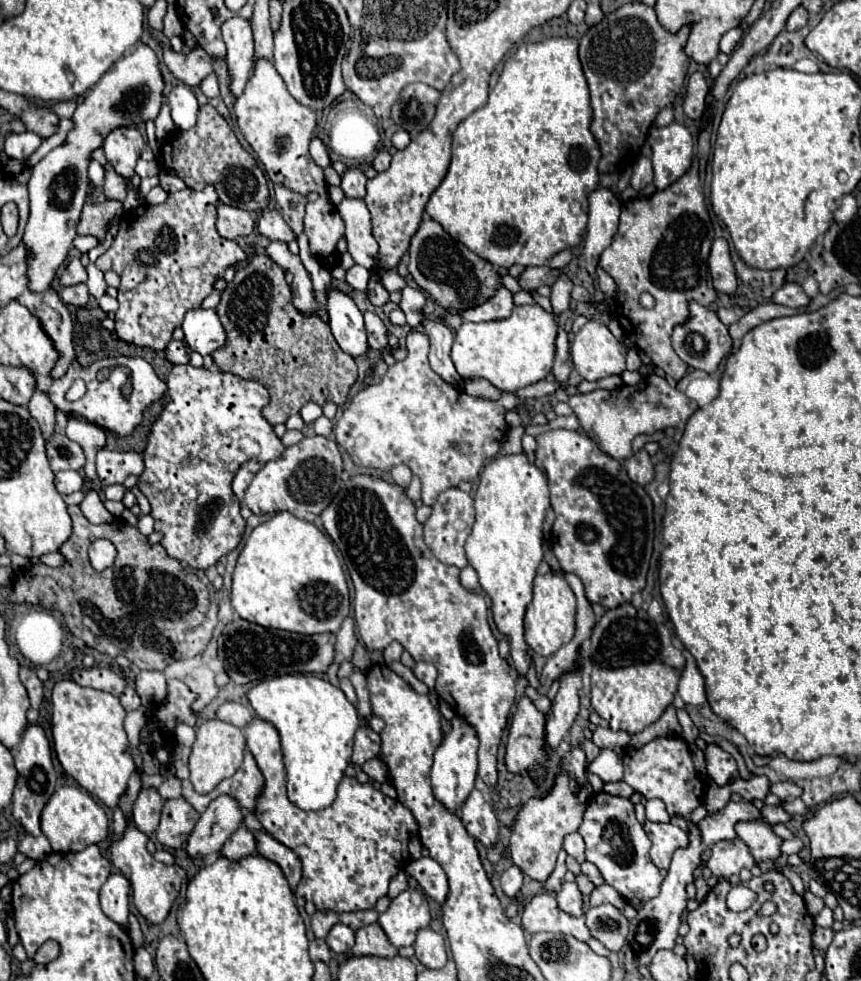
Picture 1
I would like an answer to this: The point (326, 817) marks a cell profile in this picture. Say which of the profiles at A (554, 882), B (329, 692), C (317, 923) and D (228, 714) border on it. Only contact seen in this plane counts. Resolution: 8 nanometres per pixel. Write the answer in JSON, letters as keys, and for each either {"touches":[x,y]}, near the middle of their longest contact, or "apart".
{"A":"apart","B":{"touches":[286,773]},"C":{"touches":[330,910]},"D":{"touches":[247,722]}}

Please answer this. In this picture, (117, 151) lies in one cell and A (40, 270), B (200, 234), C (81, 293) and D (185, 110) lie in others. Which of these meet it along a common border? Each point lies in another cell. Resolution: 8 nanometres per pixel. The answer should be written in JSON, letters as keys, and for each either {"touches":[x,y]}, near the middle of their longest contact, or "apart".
{"A":{"touches":[117,129]},"B":"apart","C":"apart","D":"apart"}

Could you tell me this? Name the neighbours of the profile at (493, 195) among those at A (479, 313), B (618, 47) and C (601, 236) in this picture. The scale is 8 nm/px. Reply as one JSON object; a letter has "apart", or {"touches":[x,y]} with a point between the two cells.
{"A":"apart","B":{"touches":[590,106]},"C":{"touches":[587,213]}}

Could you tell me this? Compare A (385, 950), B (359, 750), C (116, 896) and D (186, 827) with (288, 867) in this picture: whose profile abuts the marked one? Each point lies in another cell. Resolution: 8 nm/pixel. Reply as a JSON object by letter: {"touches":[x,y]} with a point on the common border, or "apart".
{"A":"apart","B":"apart","C":"apart","D":"apart"}

